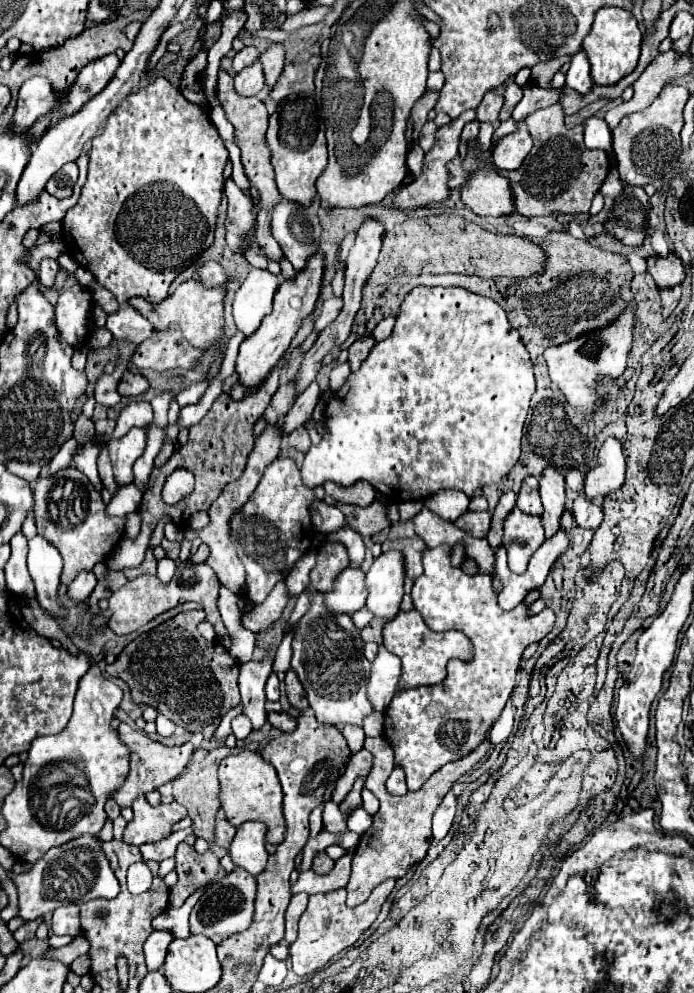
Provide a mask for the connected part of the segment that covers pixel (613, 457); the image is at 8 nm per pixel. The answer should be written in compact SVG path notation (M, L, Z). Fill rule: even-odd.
M607 437L599 449L597 467L587 473L585 479L585 495L589 499L605 497L617 491L625 481L625 453L621 441L615 437Z

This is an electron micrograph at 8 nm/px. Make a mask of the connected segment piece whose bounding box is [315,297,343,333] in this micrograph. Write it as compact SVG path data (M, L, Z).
M331 297L331 299L327 299L325 303L323 303L323 307L321 307L321 313L319 313L319 317L317 317L317 321L315 321L315 331L323 331L327 325L331 325L333 321L335 321L335 317L339 315L339 309L343 307L343 301L341 299L337 299L337 297Z

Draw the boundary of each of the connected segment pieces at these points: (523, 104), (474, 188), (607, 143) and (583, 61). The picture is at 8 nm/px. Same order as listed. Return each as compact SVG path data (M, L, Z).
M525 85L523 91L525 91L523 99L513 109L513 119L515 121L523 121L535 109L541 109L541 107L557 103L561 99L561 95L563 95L563 87L561 89L541 89L537 85Z
M475 151L475 157L481 161L479 169L471 175L471 179L463 185L461 199L475 215L493 215L503 217L513 213L513 201L509 191L509 181L497 175L495 169L485 167L483 163L491 159L491 151L481 153Z
M589 117L583 121L583 125L585 125L585 147L587 149L603 149L607 153L613 153L611 129L603 119Z
M579 49L571 59L571 67L567 71L567 85L579 93L589 93L593 87L591 65L589 65L587 53L583 49Z

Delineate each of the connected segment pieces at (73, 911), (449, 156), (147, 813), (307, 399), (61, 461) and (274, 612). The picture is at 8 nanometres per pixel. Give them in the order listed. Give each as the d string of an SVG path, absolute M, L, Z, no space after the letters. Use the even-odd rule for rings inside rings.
M69 905L69 907L59 907L53 911L51 919L51 929L57 935L77 935L79 933L79 907Z
M465 111L459 115L459 119L453 119L449 125L441 127L437 133L437 141L435 141L435 149L431 149L431 153L425 155L425 163L423 163L423 173L419 179L415 179L409 185L403 185L397 195L395 195L395 207L397 209L417 209L417 207L425 207L427 203L437 203L437 201L445 201L449 197L449 163L457 157L459 153L459 139L461 139L461 131L463 127L475 119L475 111Z
M139 797L133 805L133 813L132 821L123 831L122 840L139 847L169 836L173 824L187 816L187 809L177 801L151 807L145 797Z
M313 381L293 403L293 407L289 409L289 413L283 419L283 433L291 433L293 429L301 427L313 413L313 407L319 399L319 385L317 381Z
M69 439L69 441L67 441L63 447L61 447L61 451L59 451L59 453L57 453L57 455L51 459L47 475L53 475L53 473L57 473L59 469L69 467L69 465L71 465L71 459L73 459L75 449L77 449L77 441L75 441L75 439Z
M279 581L275 585L275 591L271 591L271 595L259 607L253 607L247 613L247 617L241 621L249 631L257 633L257 631L261 631L261 625L271 625L281 617L287 601L289 601L287 585L285 585L285 581Z

